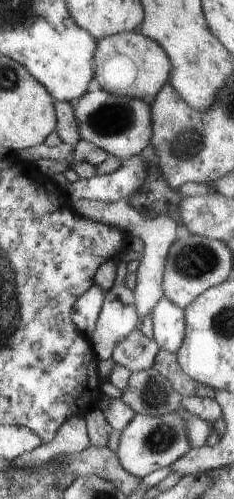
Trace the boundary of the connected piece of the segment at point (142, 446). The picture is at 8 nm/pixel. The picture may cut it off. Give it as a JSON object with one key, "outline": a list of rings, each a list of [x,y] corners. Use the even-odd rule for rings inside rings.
{"outline":[[[181,409],[176,413],[163,416],[138,414],[127,430],[122,433],[117,453],[123,466],[131,474],[145,479],[164,468],[173,466],[192,451],[186,419],[180,411]]]}

